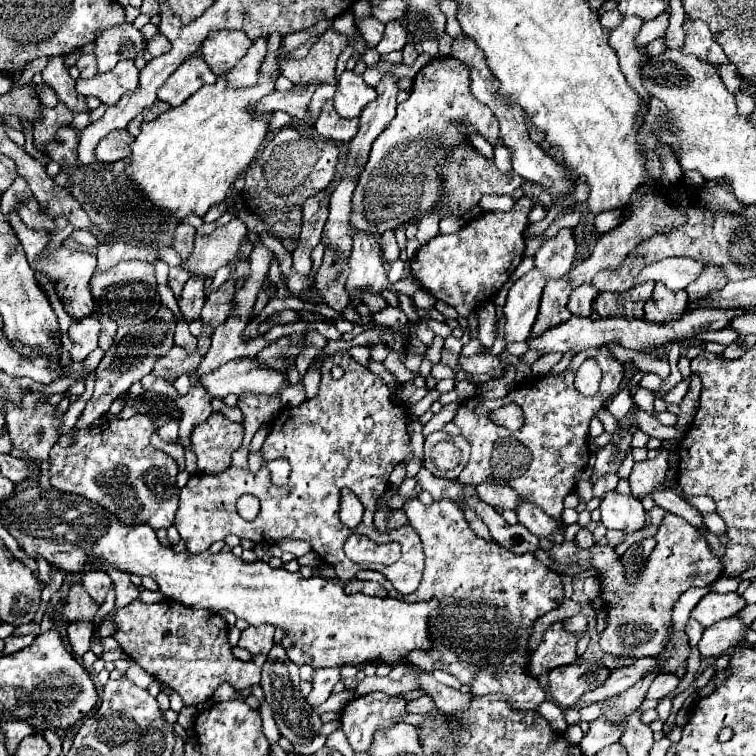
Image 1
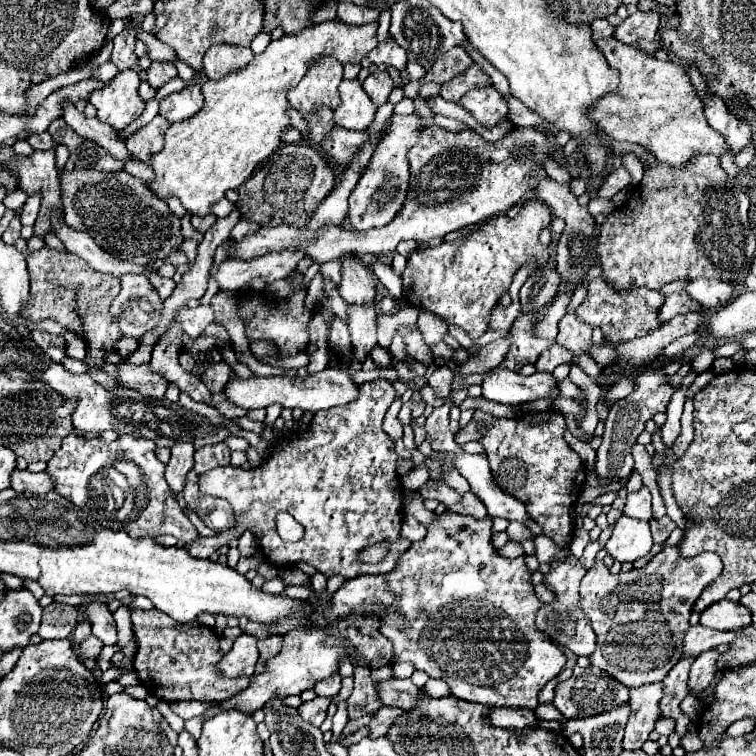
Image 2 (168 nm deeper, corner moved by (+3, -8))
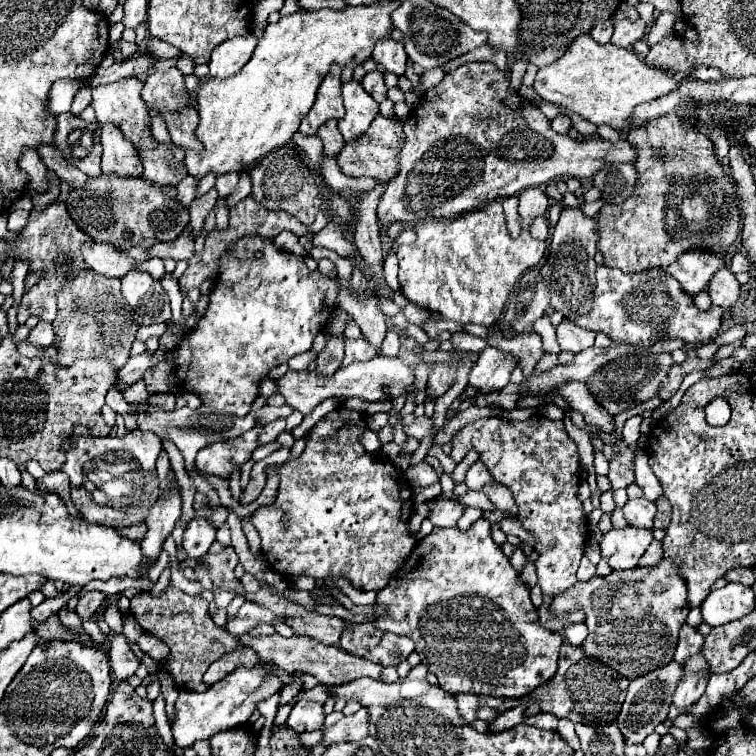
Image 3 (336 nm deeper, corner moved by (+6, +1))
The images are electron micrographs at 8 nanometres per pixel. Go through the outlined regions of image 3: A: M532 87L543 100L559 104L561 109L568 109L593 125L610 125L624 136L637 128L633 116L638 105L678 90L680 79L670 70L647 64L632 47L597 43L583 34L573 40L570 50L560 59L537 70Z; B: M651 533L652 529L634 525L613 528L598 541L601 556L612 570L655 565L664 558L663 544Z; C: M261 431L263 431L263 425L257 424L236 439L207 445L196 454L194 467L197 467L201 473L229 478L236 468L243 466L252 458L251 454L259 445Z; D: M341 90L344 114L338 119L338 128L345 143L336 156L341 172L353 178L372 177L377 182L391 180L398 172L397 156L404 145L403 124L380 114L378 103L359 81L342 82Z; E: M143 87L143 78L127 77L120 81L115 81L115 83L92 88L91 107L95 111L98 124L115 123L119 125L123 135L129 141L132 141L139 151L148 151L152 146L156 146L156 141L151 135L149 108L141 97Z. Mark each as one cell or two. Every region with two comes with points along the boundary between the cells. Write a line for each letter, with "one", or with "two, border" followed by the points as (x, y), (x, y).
A: one
B: two, border (653, 539), (638, 558), (638, 565)
C: one
D: two, border (379, 114), (372, 119), (370, 125), (360, 135), (345, 141)
E: one

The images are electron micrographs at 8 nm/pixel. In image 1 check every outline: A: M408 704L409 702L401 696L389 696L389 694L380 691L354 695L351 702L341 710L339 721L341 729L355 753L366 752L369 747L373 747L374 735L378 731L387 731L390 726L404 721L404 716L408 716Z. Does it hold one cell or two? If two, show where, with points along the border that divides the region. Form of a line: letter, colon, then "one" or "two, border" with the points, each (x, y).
A: one

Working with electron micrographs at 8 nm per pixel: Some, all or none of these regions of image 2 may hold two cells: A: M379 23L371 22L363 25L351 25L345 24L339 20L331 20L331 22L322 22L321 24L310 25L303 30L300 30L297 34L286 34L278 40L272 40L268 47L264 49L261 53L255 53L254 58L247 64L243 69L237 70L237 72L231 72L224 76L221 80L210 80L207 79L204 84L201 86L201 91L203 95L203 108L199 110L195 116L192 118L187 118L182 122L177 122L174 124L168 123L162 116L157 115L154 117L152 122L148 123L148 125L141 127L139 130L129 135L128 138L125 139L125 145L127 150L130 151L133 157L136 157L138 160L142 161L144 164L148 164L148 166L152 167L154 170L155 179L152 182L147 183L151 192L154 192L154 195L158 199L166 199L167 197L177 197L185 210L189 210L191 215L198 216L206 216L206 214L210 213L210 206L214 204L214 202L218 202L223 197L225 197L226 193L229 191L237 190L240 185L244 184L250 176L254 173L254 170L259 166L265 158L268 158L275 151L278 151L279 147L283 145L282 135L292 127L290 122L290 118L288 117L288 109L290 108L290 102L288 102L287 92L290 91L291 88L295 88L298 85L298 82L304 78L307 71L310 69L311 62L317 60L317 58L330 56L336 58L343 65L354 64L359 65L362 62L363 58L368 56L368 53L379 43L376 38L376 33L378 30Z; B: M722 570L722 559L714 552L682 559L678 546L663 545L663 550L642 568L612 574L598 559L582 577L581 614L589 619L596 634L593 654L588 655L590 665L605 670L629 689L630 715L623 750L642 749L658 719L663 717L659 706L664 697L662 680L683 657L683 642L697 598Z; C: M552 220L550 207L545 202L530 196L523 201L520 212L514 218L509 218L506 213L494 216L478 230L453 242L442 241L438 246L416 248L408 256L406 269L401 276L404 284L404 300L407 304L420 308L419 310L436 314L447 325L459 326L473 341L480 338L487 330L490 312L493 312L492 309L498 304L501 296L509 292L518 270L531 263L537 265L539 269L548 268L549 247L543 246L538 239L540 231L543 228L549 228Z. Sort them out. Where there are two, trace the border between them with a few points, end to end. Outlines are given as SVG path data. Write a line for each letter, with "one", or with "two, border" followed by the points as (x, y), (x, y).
A: two, border (170, 124), (163, 135), (163, 146), (150, 159), (151, 165)
B: two, border (661, 682), (644, 683), (629, 689)
C: one

